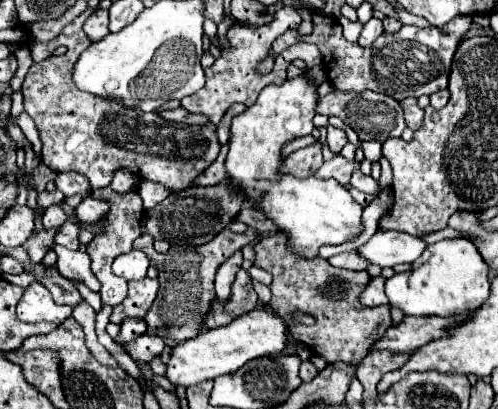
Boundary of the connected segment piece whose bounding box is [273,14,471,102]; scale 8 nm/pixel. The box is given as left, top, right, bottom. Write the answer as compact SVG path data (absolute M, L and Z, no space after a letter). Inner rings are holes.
M313 14L313 34L301 36L297 30L289 30L273 42L273 54L289 48L297 42L315 44L321 52L325 70L329 74L331 84L337 90L373 90L381 94L389 94L395 100L405 100L409 96L419 98L421 94L433 94L437 90L447 88L447 76L451 70L451 58L461 42L463 34L471 26L471 16L455 16L445 28L417 28L417 26L403 26L399 34L387 36L383 34L373 48L361 48L357 42L349 42L343 38L341 24L335 18Z

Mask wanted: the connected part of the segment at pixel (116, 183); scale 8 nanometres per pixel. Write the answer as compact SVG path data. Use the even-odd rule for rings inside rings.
M117 170L117 172L115 172L113 182L111 182L111 188L113 188L117 194L125 194L125 192L129 192L133 186L135 186L135 176L133 176L129 170Z

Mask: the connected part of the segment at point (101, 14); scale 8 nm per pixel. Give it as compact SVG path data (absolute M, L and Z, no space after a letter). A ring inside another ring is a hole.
M97 8L97 10L87 18L87 22L85 22L83 30L85 30L85 34L89 36L89 40L91 40L91 42L97 42L97 40L101 40L105 34L109 34L107 24L109 24L107 10Z

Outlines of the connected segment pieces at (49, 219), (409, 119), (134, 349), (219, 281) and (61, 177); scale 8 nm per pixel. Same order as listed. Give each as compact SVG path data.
M53 204L53 206L49 206L49 208L45 210L45 216L43 216L43 226L45 226L45 228L59 228L65 220L67 220L65 212L63 212L57 204Z
M415 104L415 106L405 106L403 110L405 110L405 122L407 122L407 126L409 126L411 130L421 128L421 122L423 122L423 118L425 118L425 112L423 112L417 104Z
M141 334L137 336L137 340L131 340L129 344L125 344L125 350L129 352L131 358L135 360L145 360L145 362L151 362L155 356L159 356L163 352L163 338L155 336L155 334Z
M237 252L237 254L233 254L225 264L221 264L221 268L217 270L215 290L217 290L217 300L219 300L221 304L225 304L225 302L229 300L235 274L237 274L237 270L241 268L241 264L243 264L243 256L241 256L241 252Z
M65 172L65 174L57 174L55 178L57 190L61 190L65 196L75 196L75 194L89 194L91 186L89 180L85 180L85 176L75 174L75 172Z

